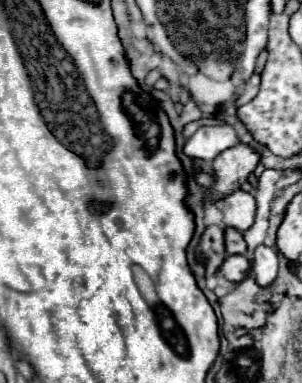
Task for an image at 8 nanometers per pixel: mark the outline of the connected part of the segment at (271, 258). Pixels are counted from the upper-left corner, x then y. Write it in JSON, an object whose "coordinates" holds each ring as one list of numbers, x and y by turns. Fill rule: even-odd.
{"coordinates":[[258,245,254,251,254,275,260,285,270,285,278,273,278,251,274,247]]}

